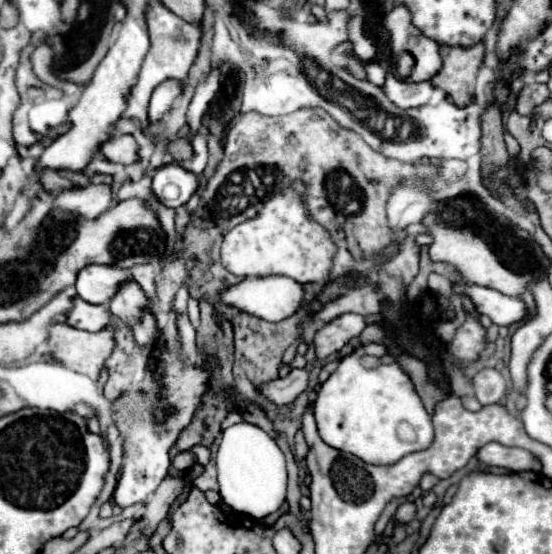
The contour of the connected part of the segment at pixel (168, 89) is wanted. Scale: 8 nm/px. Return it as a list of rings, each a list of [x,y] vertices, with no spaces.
[[[174,79],[164,81],[162,85],[154,89],[152,99],[150,99],[150,109],[148,109],[150,123],[158,123],[172,109],[172,103],[178,95],[182,95],[182,89],[184,89],[184,83],[174,81]]]

